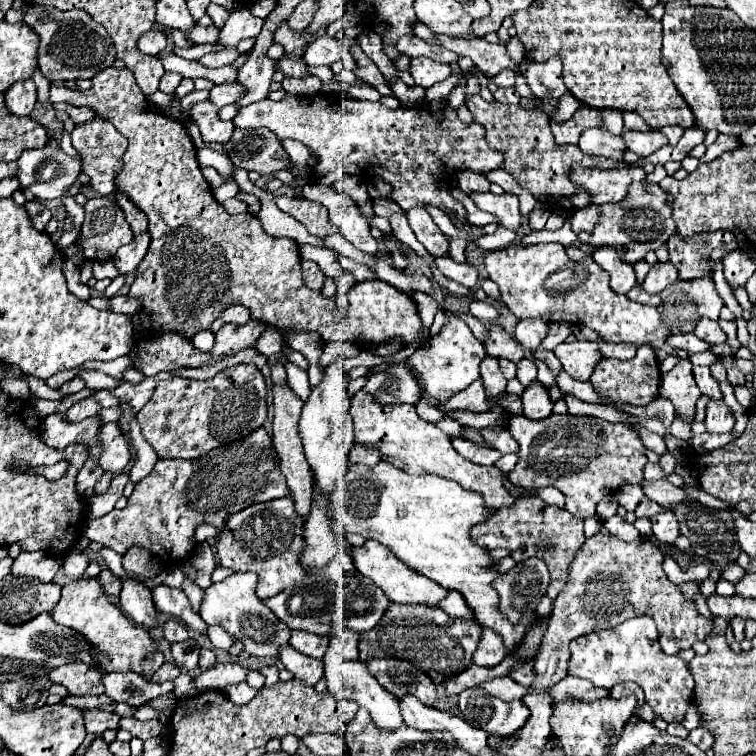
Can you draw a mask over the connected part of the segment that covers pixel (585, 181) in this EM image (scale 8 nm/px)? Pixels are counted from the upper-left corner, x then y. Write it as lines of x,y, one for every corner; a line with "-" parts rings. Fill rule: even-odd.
573,166
573,174
571,174
571,180
591,194
591,204
621,202
627,196
631,182
643,178
645,178
645,170
639,166
623,166
613,170
601,170
601,168
589,170
581,166

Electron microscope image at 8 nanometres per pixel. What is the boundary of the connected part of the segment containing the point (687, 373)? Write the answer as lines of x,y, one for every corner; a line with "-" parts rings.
689,358
679,360
673,370
661,376
659,396
673,402
679,420
685,424
695,422
695,404
701,398
701,392
693,380
693,364

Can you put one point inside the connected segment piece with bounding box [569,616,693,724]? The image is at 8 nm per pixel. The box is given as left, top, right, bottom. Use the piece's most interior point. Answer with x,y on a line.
630,651

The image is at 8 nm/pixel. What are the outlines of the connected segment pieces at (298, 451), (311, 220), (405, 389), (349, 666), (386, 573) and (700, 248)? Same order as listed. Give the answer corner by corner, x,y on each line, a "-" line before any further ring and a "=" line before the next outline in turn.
285,384
273,386
273,446
279,456
279,468
287,480
287,488
291,492
291,498
295,502
295,512
305,520
311,512
313,502
313,486
311,486
311,468
303,456
303,444
297,430
297,420
301,414
303,402
295,396
295,392
=
285,194
275,196
273,202
277,204
279,210
299,220
313,236
327,236
327,234
337,232
335,226
327,222
327,208
321,206
319,202
311,202
305,198
289,198
=
405,362
389,364
385,370
371,374
363,390
373,394
379,404
417,404
421,394
419,382
=
337,634
331,636
331,644
323,656
323,664
325,664
325,678
327,678
327,690
337,698
337,700
353,700
359,706
367,708
371,714
371,720
375,722
375,726
381,726
385,730
397,730
401,726
405,726
401,710
399,710
399,700
389,694
373,674
369,674
367,666
363,666
361,662
345,662
341,658
341,644
337,640
=
367,540
361,548
355,548
353,562
355,562
357,570
363,576
371,578
387,594
387,598
391,602
395,602
395,604
425,604
425,606
437,606
447,596
447,592
449,592
447,588
439,586
437,582
431,582
423,574
413,572
399,558
395,558
385,546
381,548
381,544
377,544
375,540
=
727,230
703,232
693,236
677,236
673,234
667,242
669,260
679,270
681,280
691,278
711,278
711,264
723,260
725,254
739,246
735,234

